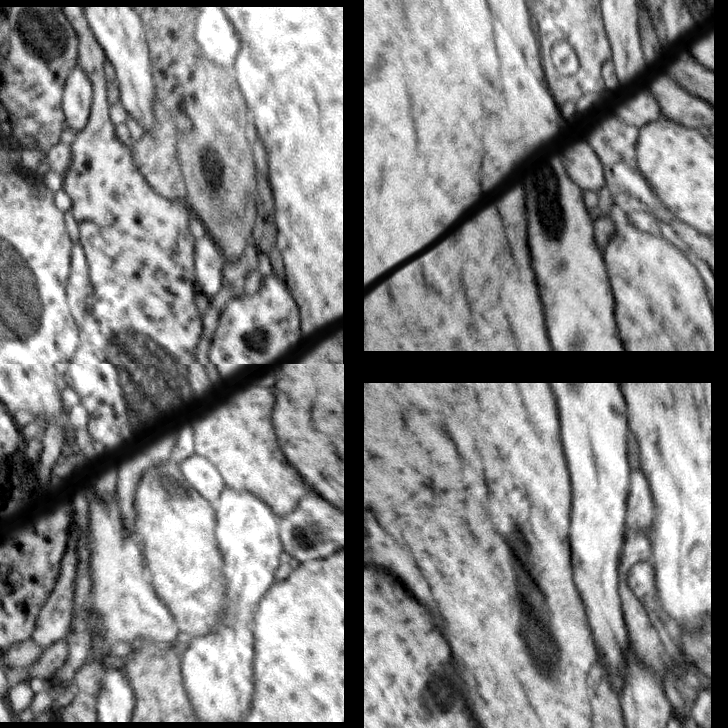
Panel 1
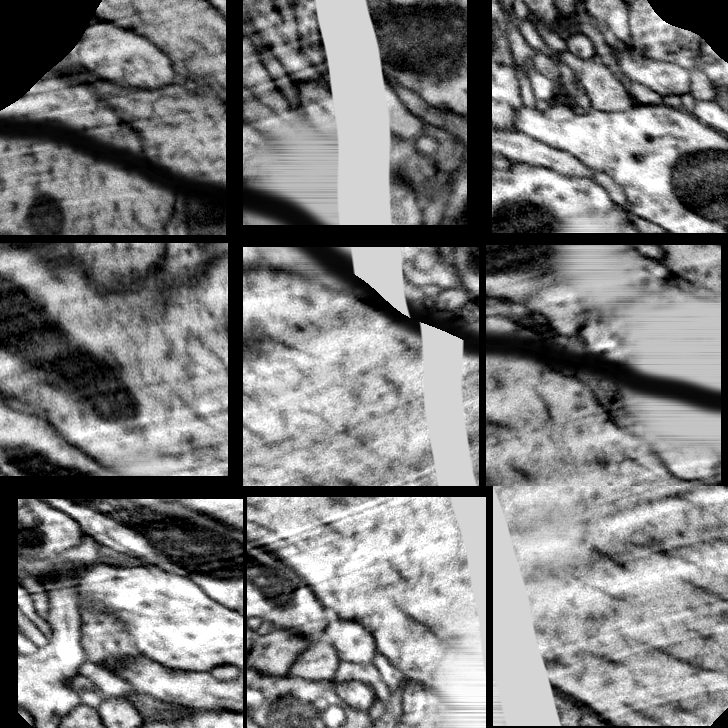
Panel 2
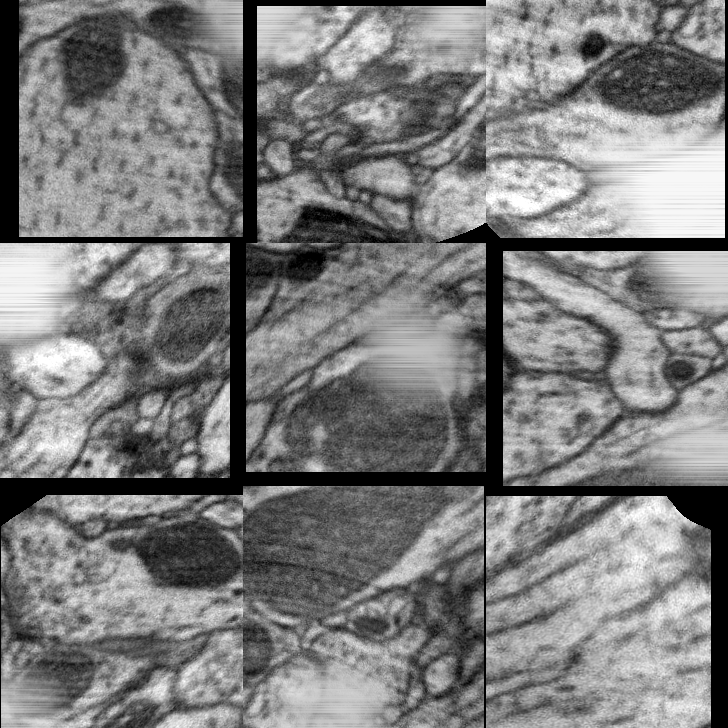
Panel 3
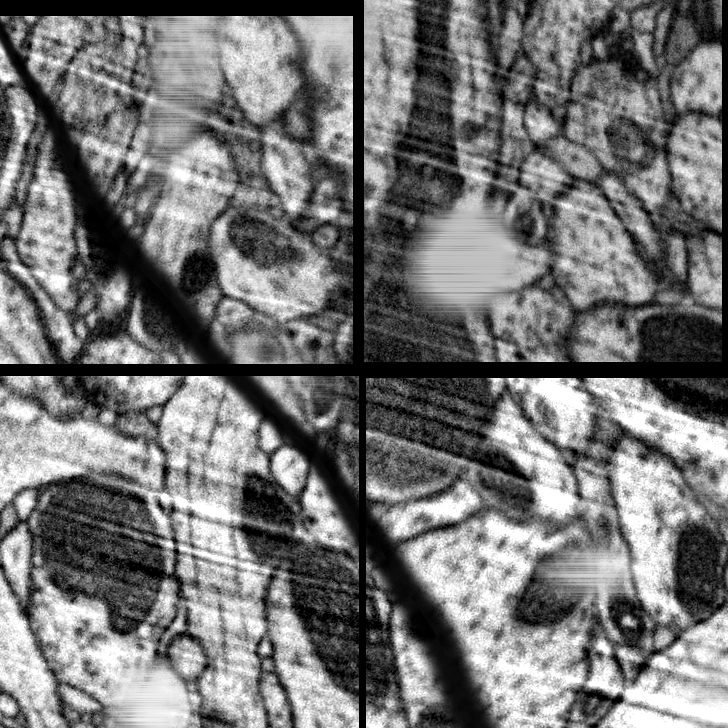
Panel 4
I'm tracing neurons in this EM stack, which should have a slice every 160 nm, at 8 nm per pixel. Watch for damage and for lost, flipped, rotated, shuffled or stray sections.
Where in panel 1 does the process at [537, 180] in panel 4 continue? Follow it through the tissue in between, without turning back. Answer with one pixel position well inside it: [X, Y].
[580, 162]

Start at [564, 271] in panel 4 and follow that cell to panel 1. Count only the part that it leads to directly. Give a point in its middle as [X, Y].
[661, 306]

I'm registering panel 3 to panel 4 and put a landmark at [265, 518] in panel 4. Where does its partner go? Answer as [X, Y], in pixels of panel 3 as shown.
[304, 269]

